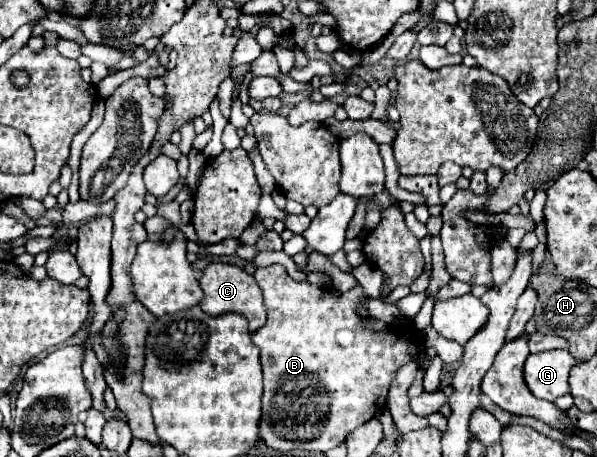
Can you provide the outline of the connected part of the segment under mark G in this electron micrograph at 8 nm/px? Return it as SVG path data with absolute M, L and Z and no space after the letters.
M568 350L530 354L524 364L524 382L536 398L554 402L570 392L568 376L574 364L576 360L568 354Z

